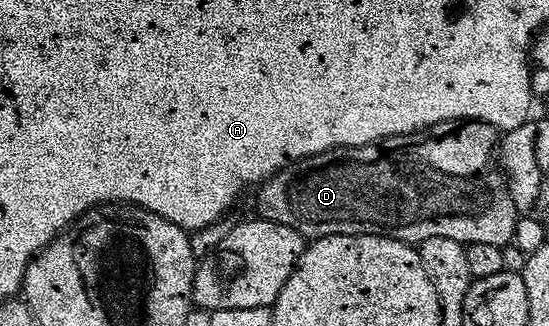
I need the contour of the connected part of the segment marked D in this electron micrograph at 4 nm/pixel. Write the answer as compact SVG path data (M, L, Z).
M463 119L447 123L436 123L434 127L426 127L424 131L415 131L412 135L393 135L389 139L381 139L377 143L368 143L362 147L336 147L325 151L321 155L313 155L310 159L298 159L290 162L289 166L281 168L270 179L256 188L257 211L256 214L262 219L279 221L279 225L291 225L306 240L320 239L323 235L359 235L362 233L392 233L395 238L404 243L420 245L427 241L427 237L451 237L451 241L460 243L475 243L477 245L495 245L504 248L512 244L515 225L519 218L518 200L512 194L507 193L501 187L493 188L485 183L485 170L489 167L489 158L494 158L495 143L489 138L495 135L494 128L478 119Z

